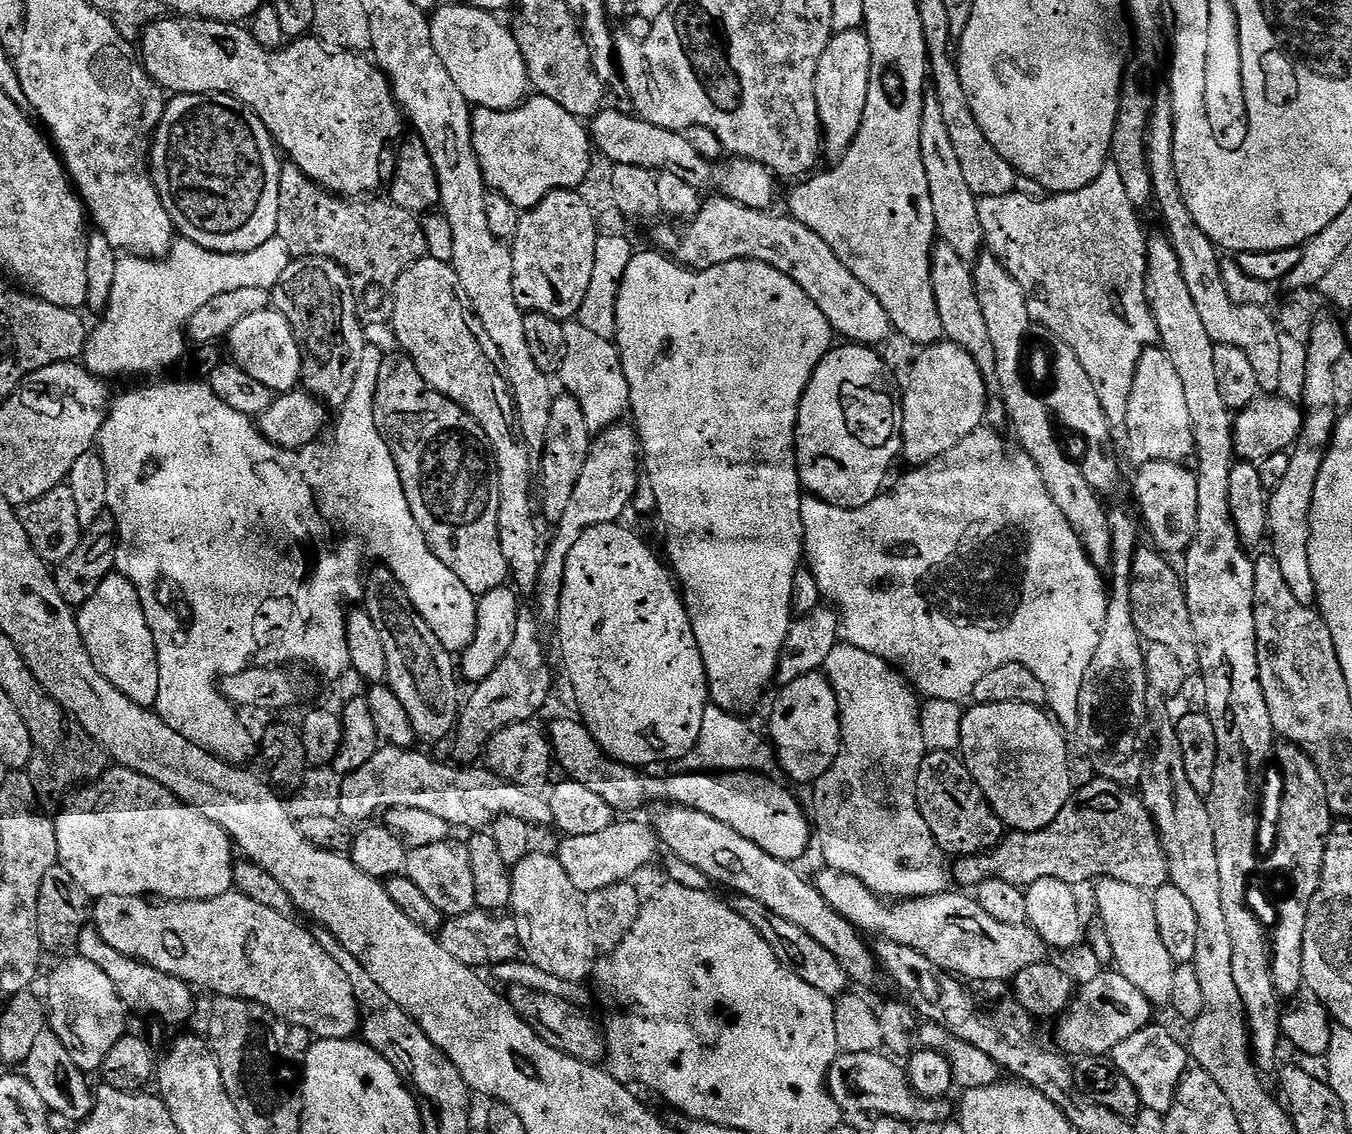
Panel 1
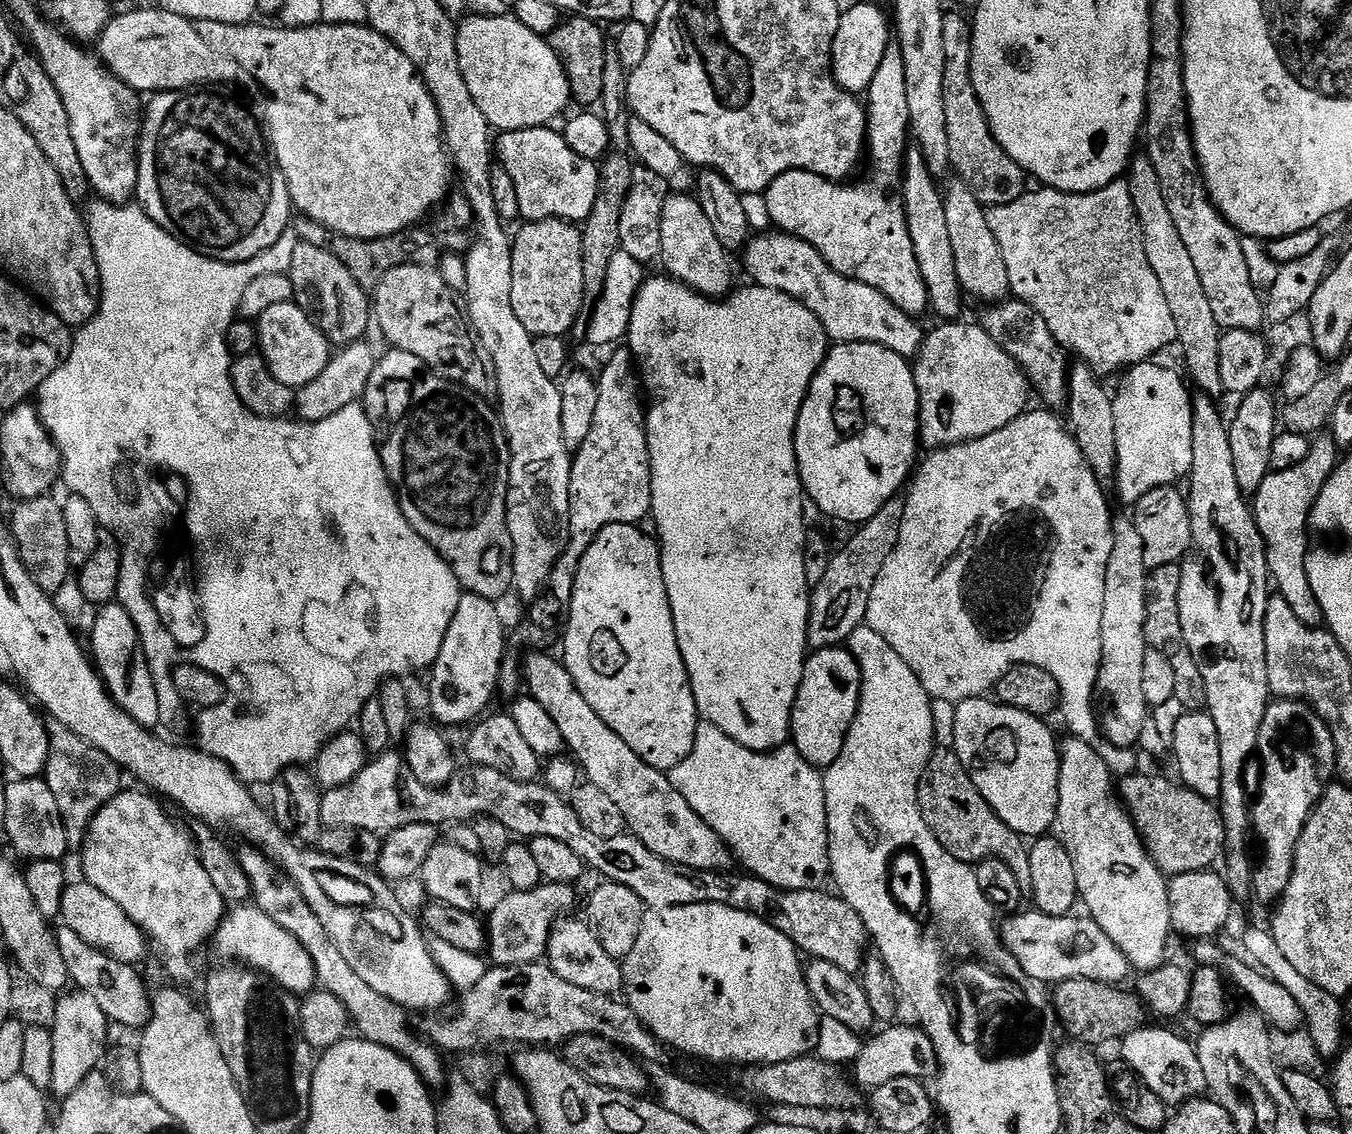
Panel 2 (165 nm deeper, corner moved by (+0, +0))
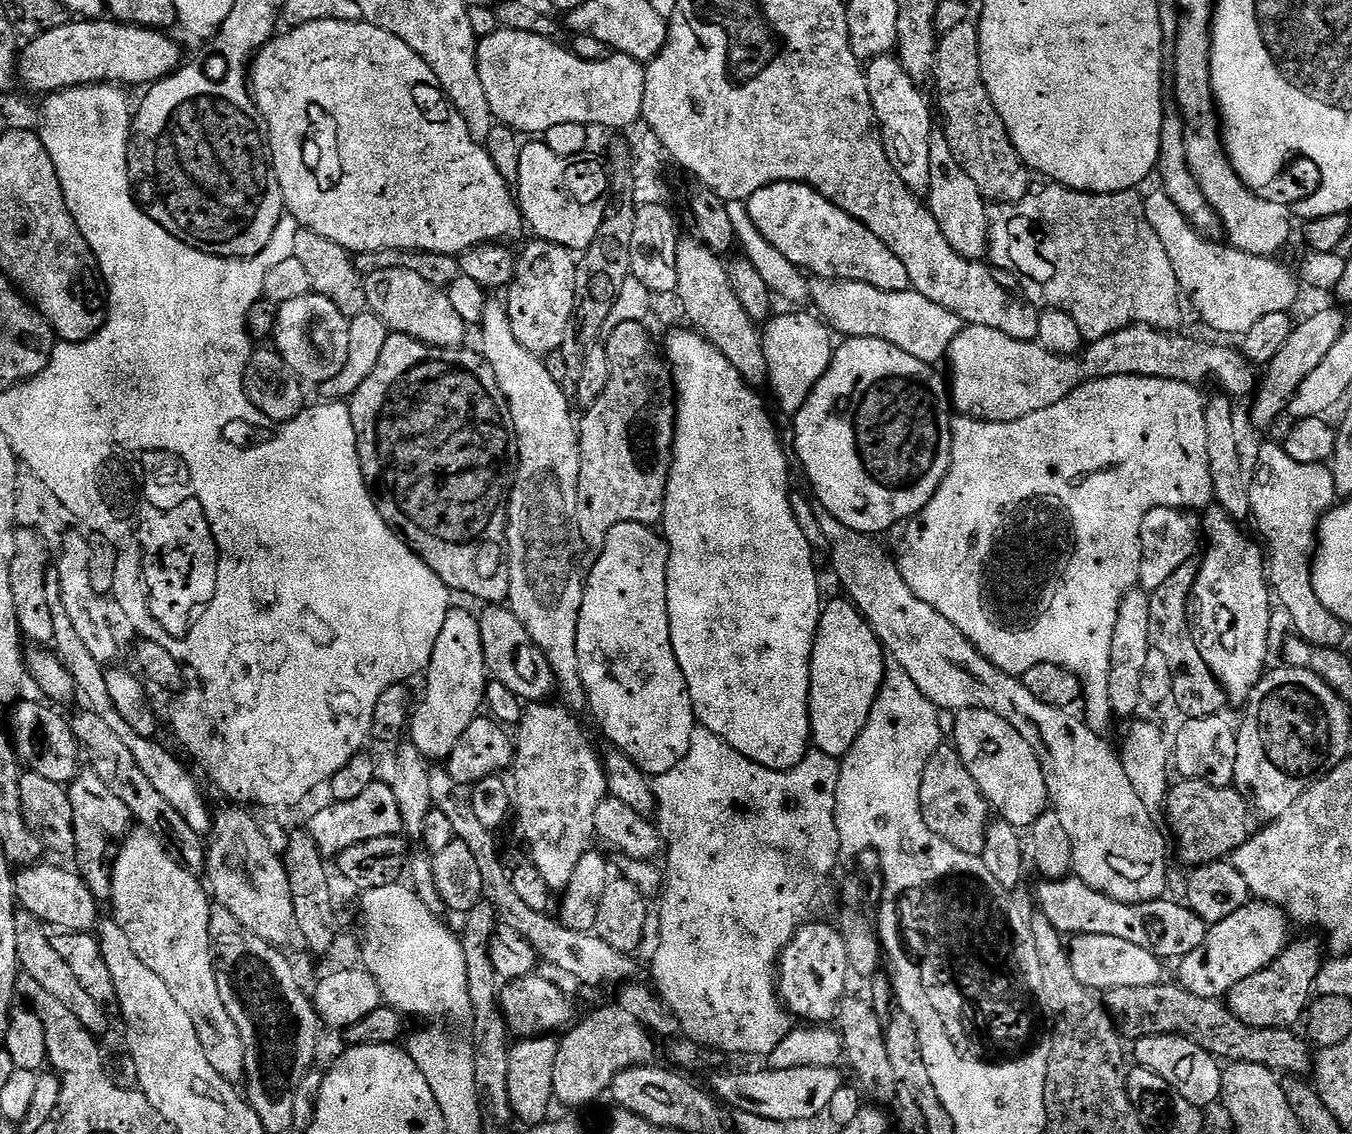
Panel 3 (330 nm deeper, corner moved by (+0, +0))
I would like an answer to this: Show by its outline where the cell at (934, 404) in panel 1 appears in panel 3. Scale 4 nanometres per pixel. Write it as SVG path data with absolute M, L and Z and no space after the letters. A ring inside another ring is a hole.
M970 324L964 327L961 327L960 333L958 334L958 338L954 338L954 342L950 346L950 350L948 351L948 355L946 357L946 365L948 364L948 368L952 371L952 380L950 376L950 400L951 403L954 405L955 411L962 416L970 416L973 420L989 420L990 422L1014 422L1018 418L1026 418L1026 414L1034 414L1038 410L1046 410L1046 406L1054 406L1054 402L1062 402L1062 398L1066 398L1066 394L1070 394L1074 390L1078 390L1078 386L1082 386L1083 384L1087 384L1090 380L1101 380L1102 378L1110 378L1111 376L1149 376L1150 378L1162 378L1163 380L1177 380L1178 382L1182 382L1183 384L1191 384L1193 386L1200 386L1203 385L1203 380L1212 379L1214 383L1217 384L1219 391L1221 393L1227 394L1233 398L1239 398L1239 396L1248 396L1251 397L1253 393L1255 393L1258 387L1258 372L1257 369L1251 364L1250 361L1246 359L1243 354L1243 351L1237 350L1236 352L1232 348L1227 348L1224 344L1207 344L1204 340L1191 340L1188 336L1176 336L1180 334L1173 334L1172 332L1162 332L1159 328L1151 328L1150 326L1146 326L1145 324L1132 324L1128 328L1123 328L1122 330L1118 330L1114 334L1106 334L1106 338L1098 338L1097 340L1091 341L1083 349L1082 357L1084 356L1084 360L1080 360L1081 357L1079 355L1075 356L1059 356L1058 354L1054 354L1050 350L1046 350L1039 342L1033 342L1031 340L1019 340L1018 338L1010 338L1006 334L1002 334L1002 330L990 330L990 326L978 326L977 324Z

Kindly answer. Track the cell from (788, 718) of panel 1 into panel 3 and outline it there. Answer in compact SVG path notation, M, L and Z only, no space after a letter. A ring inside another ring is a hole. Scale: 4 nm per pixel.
M847 598L827 601L820 613L810 662L808 717L815 751L843 758L854 746L870 718L885 667L886 649L859 608Z

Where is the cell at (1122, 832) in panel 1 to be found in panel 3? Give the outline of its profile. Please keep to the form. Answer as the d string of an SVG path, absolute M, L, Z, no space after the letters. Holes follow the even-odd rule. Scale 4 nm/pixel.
M1183 778L1177 779L1168 789L1168 803L1166 805L1166 813L1168 812L1168 828L1167 831L1170 833L1172 831L1172 836L1176 839L1176 848L1180 851L1180 860L1184 864L1192 864L1191 866L1199 866L1201 864L1214 864L1223 861L1225 858L1231 857L1232 852L1242 846L1248 839L1258 831L1258 821L1257 813L1253 812L1251 804L1248 803L1248 799L1244 797L1236 787L1230 788L1219 788L1218 786L1210 786L1206 782L1201 780L1186 780Z

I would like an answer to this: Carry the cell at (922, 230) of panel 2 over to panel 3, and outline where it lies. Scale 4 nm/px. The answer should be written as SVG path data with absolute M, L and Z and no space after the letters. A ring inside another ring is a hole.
M892 54L867 61L866 75L870 102L876 111L878 131L890 158L890 166L894 166L898 178L906 182L911 192L927 193L930 186L930 138L934 125L928 100L920 93L921 85L906 74L902 62Z

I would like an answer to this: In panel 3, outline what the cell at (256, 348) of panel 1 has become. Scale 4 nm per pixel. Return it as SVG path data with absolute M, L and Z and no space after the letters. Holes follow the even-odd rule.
M315 294L294 298L294 302L279 305L274 333L275 351L280 353L288 369L295 372L301 381L319 385L334 378L334 374L346 366L346 354L350 354L348 322L349 317L344 316L330 298Z

